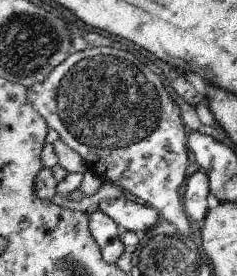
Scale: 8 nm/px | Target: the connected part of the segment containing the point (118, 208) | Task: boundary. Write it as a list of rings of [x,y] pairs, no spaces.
[[[133,198],[103,199],[99,210],[107,213],[119,224],[121,230],[134,232],[152,227],[161,218],[161,214],[151,206],[133,201]]]

